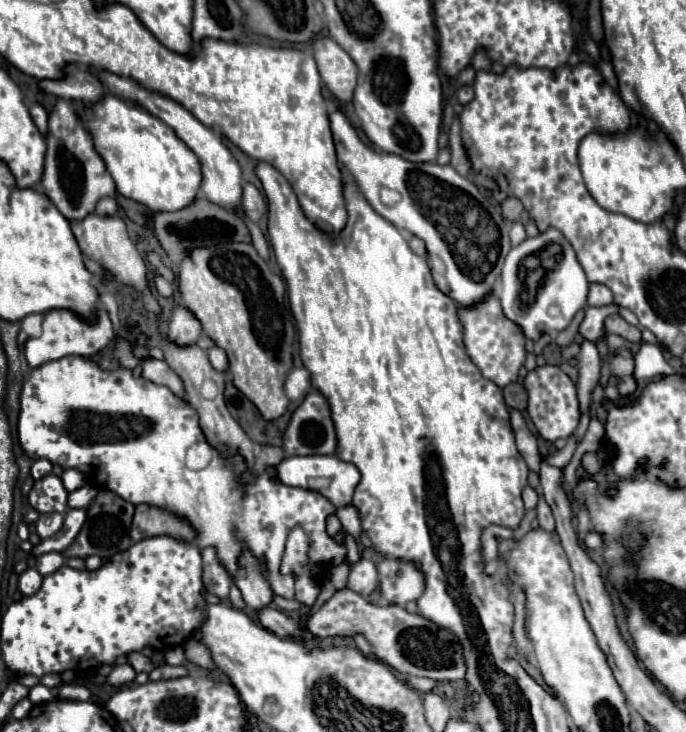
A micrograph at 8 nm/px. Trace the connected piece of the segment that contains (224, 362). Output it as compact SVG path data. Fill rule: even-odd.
M214 346L214 348L210 348L208 350L208 358L210 358L210 362L212 362L212 366L216 368L216 370L228 370L228 356L224 354L224 350L220 350L218 346Z

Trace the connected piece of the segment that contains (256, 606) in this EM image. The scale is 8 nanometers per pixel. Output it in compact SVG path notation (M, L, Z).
M244 552L240 556L240 570L234 580L236 580L234 584L240 588L242 598L250 610L260 612L264 606L272 602L272 590L264 580L256 558L250 552Z

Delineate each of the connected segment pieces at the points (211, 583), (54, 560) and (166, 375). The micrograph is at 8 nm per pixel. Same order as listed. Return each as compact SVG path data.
M204 548L202 550L202 568L204 568L204 586L210 594L218 596L220 600L228 598L228 590L230 590L230 576L226 572L226 568L218 562L214 548Z
M48 552L48 554L42 554L36 558L36 570L42 576L54 574L62 564L64 564L64 556L60 552Z
M144 358L142 360L142 376L154 384L166 384L176 396L184 398L184 386L174 370L168 368L164 360L156 358Z

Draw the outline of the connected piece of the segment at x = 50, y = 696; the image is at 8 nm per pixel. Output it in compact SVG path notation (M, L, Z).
M36 684L34 688L30 688L30 694L28 694L28 700L32 704L42 704L42 702L52 702L56 696L50 688L42 686L42 684Z

